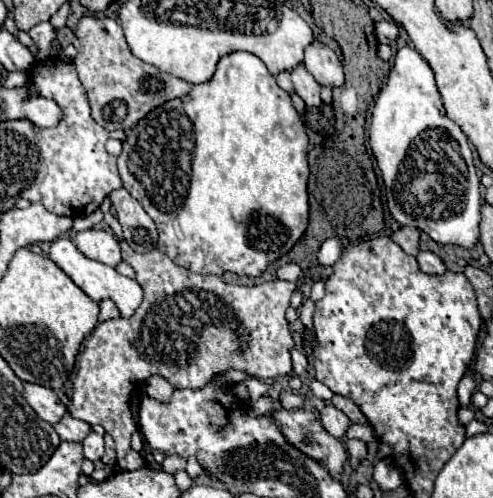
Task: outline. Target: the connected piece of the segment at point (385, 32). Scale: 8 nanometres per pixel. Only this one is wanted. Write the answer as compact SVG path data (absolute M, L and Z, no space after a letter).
M378 21L376 23L376 37L380 43L392 45L398 39L398 25L392 21Z

